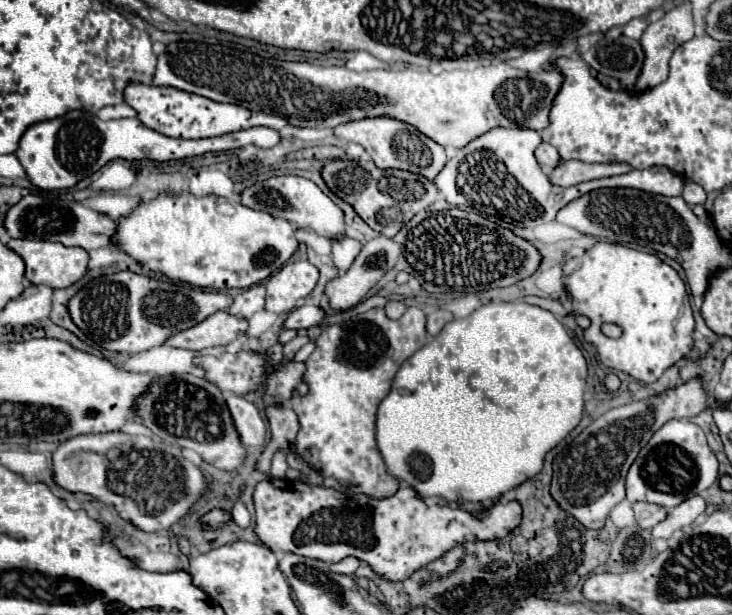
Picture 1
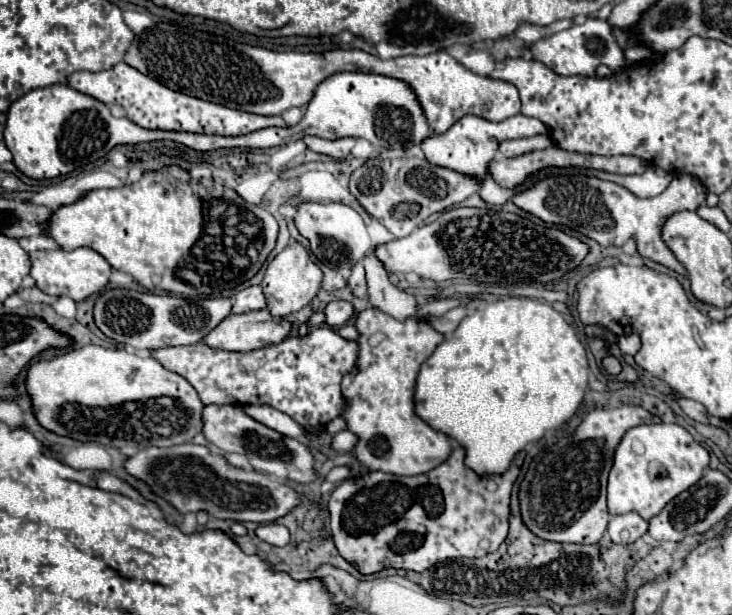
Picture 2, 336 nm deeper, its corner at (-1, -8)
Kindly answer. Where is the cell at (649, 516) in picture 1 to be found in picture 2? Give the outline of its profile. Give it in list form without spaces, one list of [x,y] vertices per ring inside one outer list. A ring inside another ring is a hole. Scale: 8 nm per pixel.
[[[633,511],[625,515],[615,515],[609,519],[607,533],[613,543],[619,543],[619,545],[635,543],[643,533],[647,533],[647,521]]]

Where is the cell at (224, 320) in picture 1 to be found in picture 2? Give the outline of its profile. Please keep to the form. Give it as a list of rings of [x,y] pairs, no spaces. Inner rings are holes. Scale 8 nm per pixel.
[[[267,309],[229,315],[213,329],[203,343],[225,351],[253,351],[281,343],[293,329],[293,323],[275,319]]]

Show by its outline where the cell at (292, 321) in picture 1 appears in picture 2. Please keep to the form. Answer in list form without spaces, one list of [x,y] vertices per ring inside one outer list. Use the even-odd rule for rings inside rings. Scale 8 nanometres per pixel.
[[[331,301],[325,307],[325,315],[327,315],[327,325],[329,327],[341,327],[351,317],[355,317],[355,309],[349,301]]]

